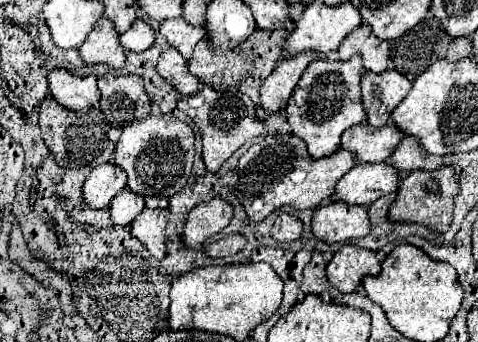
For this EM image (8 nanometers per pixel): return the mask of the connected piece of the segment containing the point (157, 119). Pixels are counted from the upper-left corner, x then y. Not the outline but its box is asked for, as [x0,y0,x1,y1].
[113,114,195,198]

